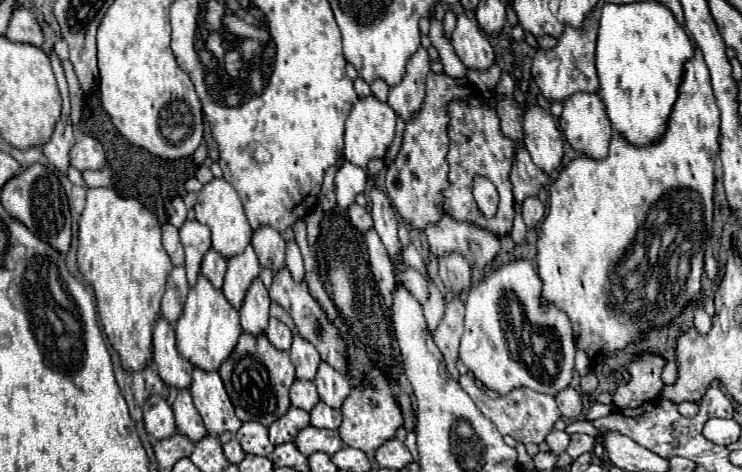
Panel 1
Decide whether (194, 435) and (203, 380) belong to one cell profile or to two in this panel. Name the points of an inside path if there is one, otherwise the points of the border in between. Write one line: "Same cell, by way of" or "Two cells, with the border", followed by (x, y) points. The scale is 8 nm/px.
Two cells, with the border (188, 389), (191, 392), (193, 403), (195, 404), (195, 409), (197, 409), (199, 415), (201, 415), (208, 434)

